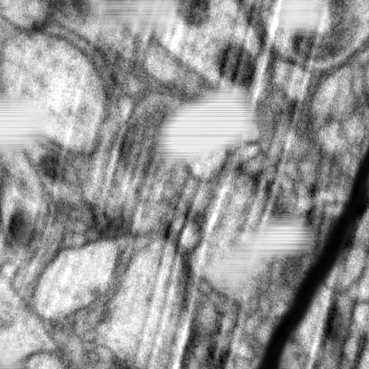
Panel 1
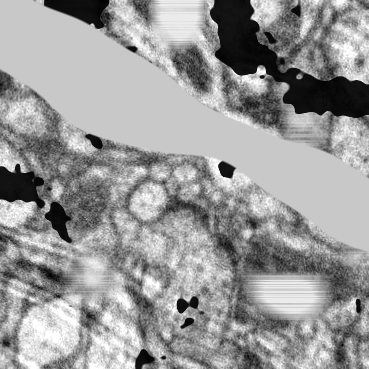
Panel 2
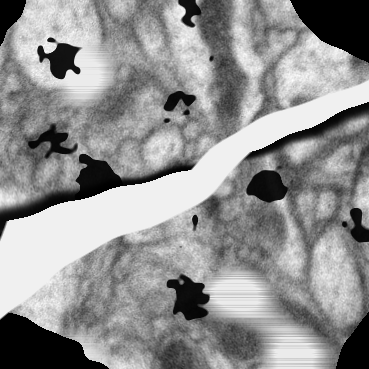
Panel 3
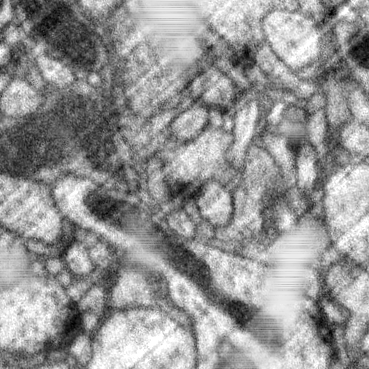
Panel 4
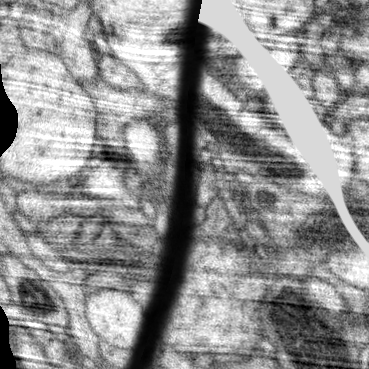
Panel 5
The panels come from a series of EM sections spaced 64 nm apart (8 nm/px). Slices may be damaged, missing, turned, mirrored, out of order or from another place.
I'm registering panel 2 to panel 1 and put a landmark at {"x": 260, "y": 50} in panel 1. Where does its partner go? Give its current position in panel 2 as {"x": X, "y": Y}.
{"x": 209, "y": 49}

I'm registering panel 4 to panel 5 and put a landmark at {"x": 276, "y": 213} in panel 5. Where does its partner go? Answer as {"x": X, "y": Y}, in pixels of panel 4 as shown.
{"x": 96, "y": 146}

